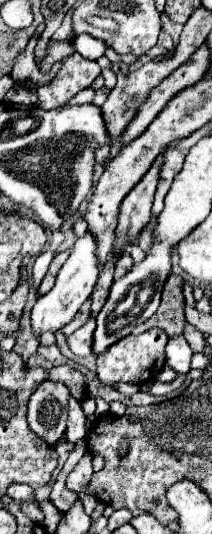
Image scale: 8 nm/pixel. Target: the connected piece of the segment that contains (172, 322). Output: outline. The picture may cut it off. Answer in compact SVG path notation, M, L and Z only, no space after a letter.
M170 276L162 294L162 302L158 312L146 320L144 324L134 328L134 334L142 334L150 328L162 328L168 336L182 334L186 318L184 318L184 296L182 296L182 278L180 276Z

